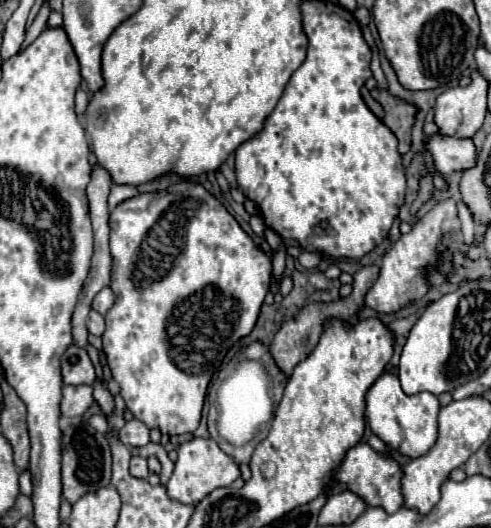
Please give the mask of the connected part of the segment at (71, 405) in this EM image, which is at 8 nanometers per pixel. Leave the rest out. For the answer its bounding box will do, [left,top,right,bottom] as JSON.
[61,385,93,417]

